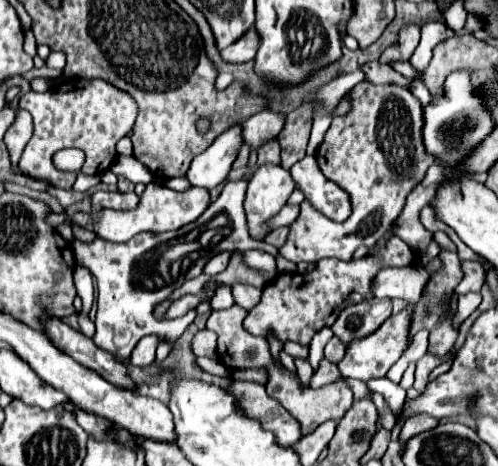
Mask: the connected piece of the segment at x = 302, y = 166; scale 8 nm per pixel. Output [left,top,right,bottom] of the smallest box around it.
[290,156,350,222]

